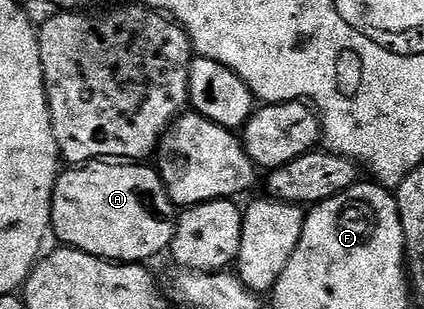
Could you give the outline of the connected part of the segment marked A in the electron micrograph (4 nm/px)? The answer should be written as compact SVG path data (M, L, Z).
M93 159L91 163L82 163L79 165L69 166L67 169L61 170L56 177L56 188L52 194L52 225L50 228L53 236L60 238L59 242L66 247L73 247L82 253L90 253L99 259L111 259L122 263L144 263L152 259L155 255L160 255L169 250L172 245L172 238L176 232L176 220L178 218L178 208L172 202L170 193L166 189L166 185L162 181L159 171L155 166L145 165L140 161L109 161L107 159Z

